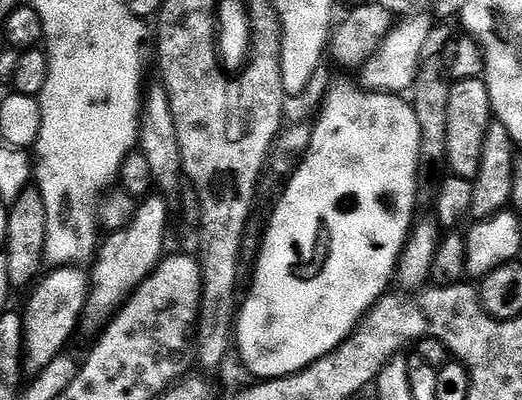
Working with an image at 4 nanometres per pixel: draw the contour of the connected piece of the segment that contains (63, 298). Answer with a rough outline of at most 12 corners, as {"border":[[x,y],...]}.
{"border":[[54,267],[21,314],[24,369],[35,377],[65,352],[90,283]]}

